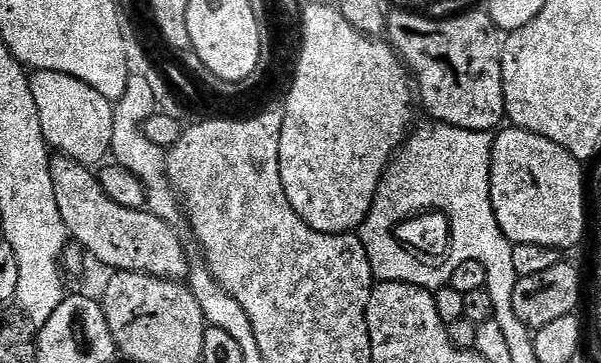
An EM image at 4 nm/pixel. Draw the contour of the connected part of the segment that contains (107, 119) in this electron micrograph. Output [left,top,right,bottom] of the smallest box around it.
[30,70,114,167]

